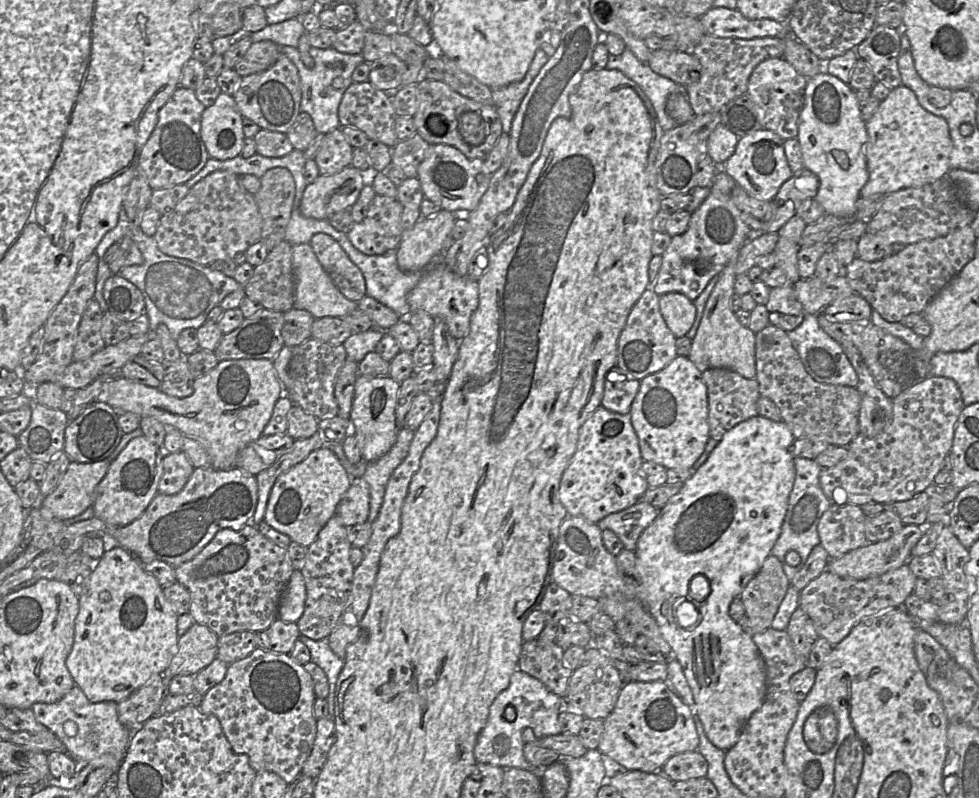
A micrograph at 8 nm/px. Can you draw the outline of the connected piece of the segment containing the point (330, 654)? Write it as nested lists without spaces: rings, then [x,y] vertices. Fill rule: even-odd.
[[[300,634],[299,639],[310,650],[311,661],[320,666],[327,675],[329,693],[326,700],[328,702],[329,717],[333,719],[335,687],[339,674],[344,666],[344,660],[332,651],[327,637],[320,640],[313,640]]]

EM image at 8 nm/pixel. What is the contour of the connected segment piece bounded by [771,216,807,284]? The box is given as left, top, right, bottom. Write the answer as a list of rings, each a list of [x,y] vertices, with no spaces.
[[[799,216],[791,218],[779,231],[778,241],[774,251],[776,266],[784,271],[788,284],[799,281],[798,252],[801,248],[800,238],[806,228],[806,222]]]

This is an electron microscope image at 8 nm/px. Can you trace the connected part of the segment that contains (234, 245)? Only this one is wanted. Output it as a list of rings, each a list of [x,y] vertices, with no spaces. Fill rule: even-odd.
[[[214,171],[204,177],[169,212],[162,214],[154,238],[158,248],[169,256],[184,258],[201,265],[213,261],[234,259],[239,252],[261,239],[262,217],[253,194],[248,192],[240,181],[240,176],[229,171]]]

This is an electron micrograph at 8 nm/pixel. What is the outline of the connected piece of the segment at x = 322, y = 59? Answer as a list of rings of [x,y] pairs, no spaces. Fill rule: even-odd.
[[[279,46],[281,53],[286,55],[296,66],[300,79],[301,102],[300,111],[308,113],[314,123],[317,133],[328,134],[329,132],[340,128],[338,109],[345,91],[353,83],[352,74],[354,69],[364,63],[361,54],[350,55],[340,53],[334,48],[320,49],[310,47],[310,54],[315,60],[315,67],[307,68],[300,58],[298,48],[291,46]],[[342,77],[344,84],[342,88],[334,88],[332,82],[335,78]]]

